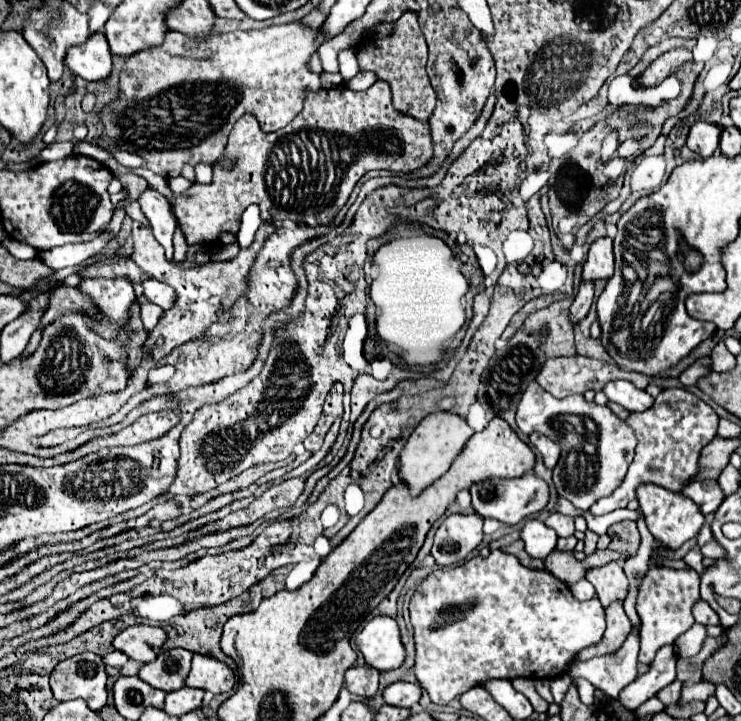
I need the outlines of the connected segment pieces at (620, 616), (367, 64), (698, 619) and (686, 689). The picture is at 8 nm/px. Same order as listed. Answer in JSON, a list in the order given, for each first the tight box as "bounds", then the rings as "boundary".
[{"bounds":[575,601,631,661],"boundary":[[[613,601],[613,605],[609,605],[605,609],[607,615],[607,629],[603,635],[603,641],[597,645],[591,645],[589,649],[581,649],[581,653],[577,653],[575,661],[587,661],[611,651],[617,651],[621,647],[621,643],[625,641],[625,637],[631,631],[631,621],[623,609],[623,601]]]},{"bounds":[359,11,435,121],"boundary":[[[405,11],[395,23],[393,33],[383,39],[367,39],[359,45],[359,67],[361,71],[371,71],[379,81],[387,81],[391,87],[393,107],[399,113],[415,117],[419,121],[427,121],[435,109],[435,91],[429,83],[425,63],[427,63],[427,43],[425,35],[419,29],[417,15],[413,11]]]},{"bounds":[693,599,719,625],"boundary":[[[697,599],[697,605],[693,605],[693,617],[695,617],[695,623],[701,623],[701,625],[719,625],[717,613],[703,599]]]},{"bounds":[679,681,715,705],"boundary":[[[699,681],[695,685],[683,685],[681,689],[681,697],[679,697],[679,705],[689,703],[689,701],[707,701],[709,695],[715,693],[715,685],[711,681]]]}]

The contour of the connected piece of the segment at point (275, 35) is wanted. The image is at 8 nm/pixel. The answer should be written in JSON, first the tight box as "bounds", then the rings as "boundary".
{"bounds":[97,21,321,179],"boundary":[[[299,21],[259,31],[213,35],[209,41],[205,41],[205,37],[197,41],[197,37],[185,37],[183,33],[169,31],[161,45],[143,49],[125,61],[119,73],[119,97],[101,109],[97,119],[103,123],[105,135],[119,149],[137,153],[145,159],[147,169],[165,179],[181,175],[183,163],[195,165],[199,161],[207,161],[213,165],[223,157],[227,135],[243,113],[255,113],[263,131],[277,131],[301,111],[303,91],[317,91],[321,87],[319,75],[313,75],[307,69],[307,61],[315,53],[315,35],[317,31],[301,25]]]}

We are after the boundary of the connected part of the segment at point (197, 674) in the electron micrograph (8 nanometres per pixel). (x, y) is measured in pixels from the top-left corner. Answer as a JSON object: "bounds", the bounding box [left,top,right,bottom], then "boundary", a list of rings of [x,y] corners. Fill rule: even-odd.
{"bounds":[185,653,235,693],"boundary":[[[193,653],[193,663],[191,663],[191,671],[187,675],[185,685],[207,689],[211,693],[225,693],[233,689],[235,673],[227,663],[217,661],[215,657]]]}

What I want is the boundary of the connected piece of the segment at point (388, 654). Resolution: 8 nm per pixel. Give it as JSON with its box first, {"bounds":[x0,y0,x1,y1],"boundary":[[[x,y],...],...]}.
{"bounds":[355,615,405,671],"boundary":[[[377,615],[373,617],[355,639],[367,665],[389,671],[403,663],[405,647],[401,643],[401,631],[395,617]]]}

